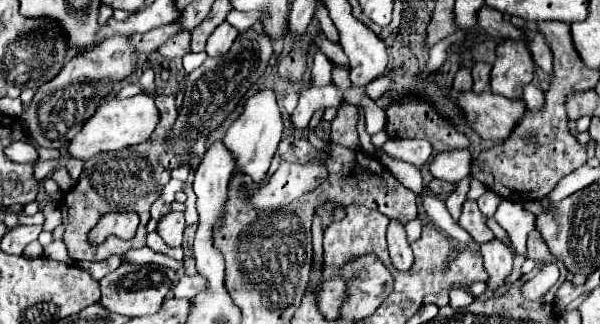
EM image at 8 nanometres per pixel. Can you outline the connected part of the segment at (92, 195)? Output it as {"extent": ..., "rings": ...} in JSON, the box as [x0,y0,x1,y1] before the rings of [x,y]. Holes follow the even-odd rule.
{"extent":[62,94,178,262],"rings":[[[158,94],[156,96],[156,106],[160,110],[160,124],[162,130],[156,130],[154,136],[138,146],[130,146],[126,150],[118,152],[100,152],[94,158],[84,162],[84,170],[76,182],[76,186],[64,194],[62,198],[62,218],[64,218],[64,242],[68,248],[68,254],[72,260],[90,260],[90,262],[102,262],[112,254],[124,254],[132,248],[144,248],[146,246],[146,222],[150,220],[150,208],[152,204],[160,198],[164,186],[170,180],[170,172],[178,166],[178,158],[174,156],[174,150],[168,142],[174,122],[176,122],[176,108],[174,108],[174,96]],[[122,210],[132,210],[140,216],[140,226],[138,234],[134,240],[118,240],[118,238],[108,238],[102,246],[90,246],[88,244],[88,232],[96,222],[100,220],[102,214],[106,212],[122,212]]]}

